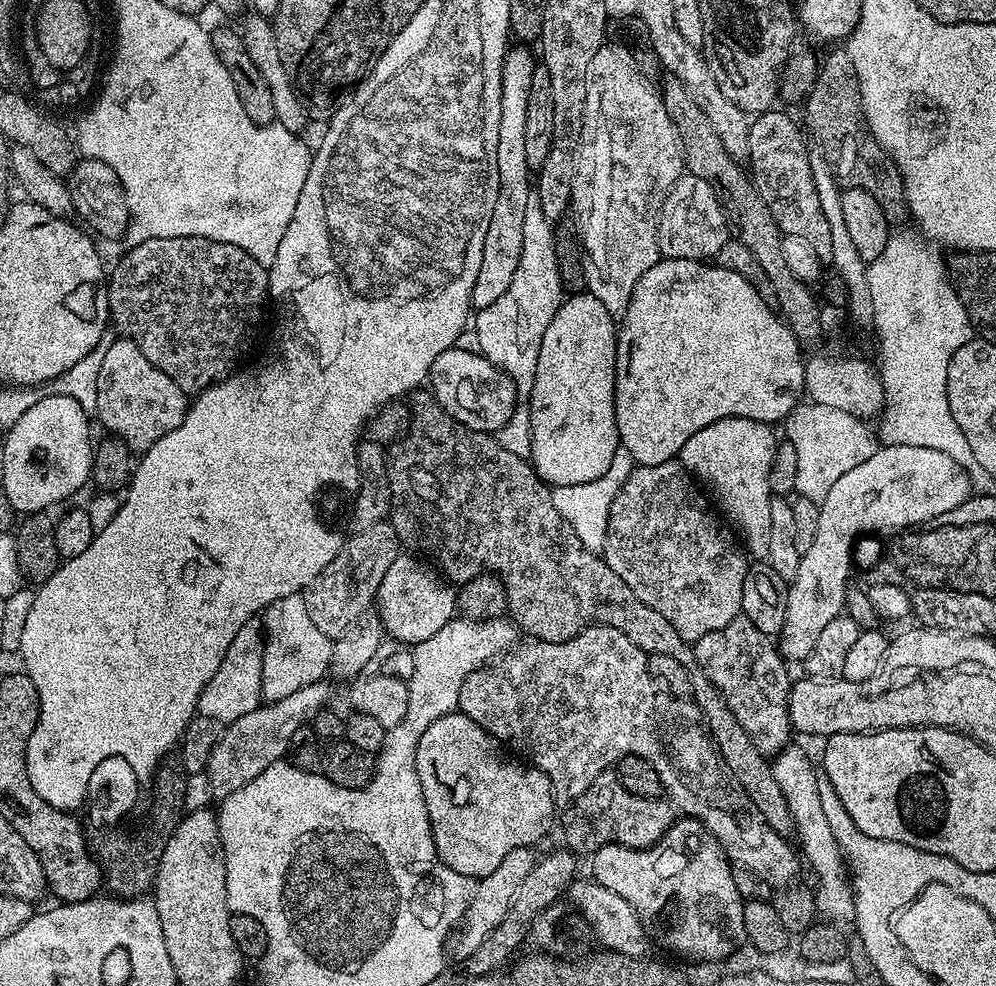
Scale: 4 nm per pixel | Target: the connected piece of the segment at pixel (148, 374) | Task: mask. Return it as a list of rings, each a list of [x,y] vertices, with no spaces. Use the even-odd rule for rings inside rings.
[[[116,338],[116,341],[112,345],[107,345],[104,348],[104,357],[102,358],[102,370],[98,370],[98,386],[96,387],[96,406],[94,409],[95,415],[100,415],[100,420],[109,428],[109,433],[115,434],[119,439],[125,440],[128,443],[128,447],[133,450],[143,450],[149,448],[154,442],[158,442],[158,438],[162,438],[170,430],[174,430],[178,426],[182,426],[184,416],[188,412],[190,407],[189,397],[184,393],[183,390],[177,386],[172,379],[166,374],[162,374],[162,370],[158,370],[158,366],[154,366],[150,362],[150,358],[146,358],[146,354],[142,354],[142,350],[138,350],[138,346],[133,340],[127,338]]]

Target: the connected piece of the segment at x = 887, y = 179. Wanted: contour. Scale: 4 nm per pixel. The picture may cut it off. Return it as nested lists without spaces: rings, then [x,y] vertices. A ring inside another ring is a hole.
[[[840,46],[833,47],[829,52],[832,53],[822,60],[816,81],[806,97],[808,105],[804,112],[808,115],[807,131],[816,135],[821,153],[832,152],[830,160],[837,181],[844,188],[861,188],[870,193],[878,201],[878,206],[882,206],[882,214],[886,214],[889,225],[896,226],[903,216],[909,215],[908,201],[904,199],[904,175],[864,121],[860,83],[854,62],[850,62],[850,54]]]

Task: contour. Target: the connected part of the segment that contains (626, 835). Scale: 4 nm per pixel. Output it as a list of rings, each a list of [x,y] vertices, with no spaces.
[[[615,771],[603,772],[578,799],[563,809],[564,840],[573,853],[591,854],[602,846],[621,844],[627,848],[651,848],[672,829],[678,812],[667,799],[638,798],[618,782]]]

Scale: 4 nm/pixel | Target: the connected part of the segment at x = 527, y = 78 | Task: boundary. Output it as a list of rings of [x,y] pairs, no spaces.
[[[512,46],[509,47],[508,51],[504,53],[504,65],[502,66],[502,114],[500,115],[500,121],[498,122],[498,198],[494,198],[494,214],[490,214],[490,226],[486,229],[486,242],[482,246],[482,266],[478,270],[478,282],[474,284],[474,290],[472,291],[472,307],[473,309],[479,310],[485,308],[486,306],[492,305],[493,302],[498,302],[498,298],[502,298],[502,294],[506,294],[506,290],[510,287],[510,281],[514,279],[514,270],[518,270],[518,258],[522,258],[522,225],[524,219],[526,219],[526,201],[530,199],[534,195],[534,176],[528,167],[528,163],[526,162],[526,110],[530,107],[530,82],[534,82],[534,70],[538,67],[537,57],[534,55],[532,57],[532,52],[528,46]]]

